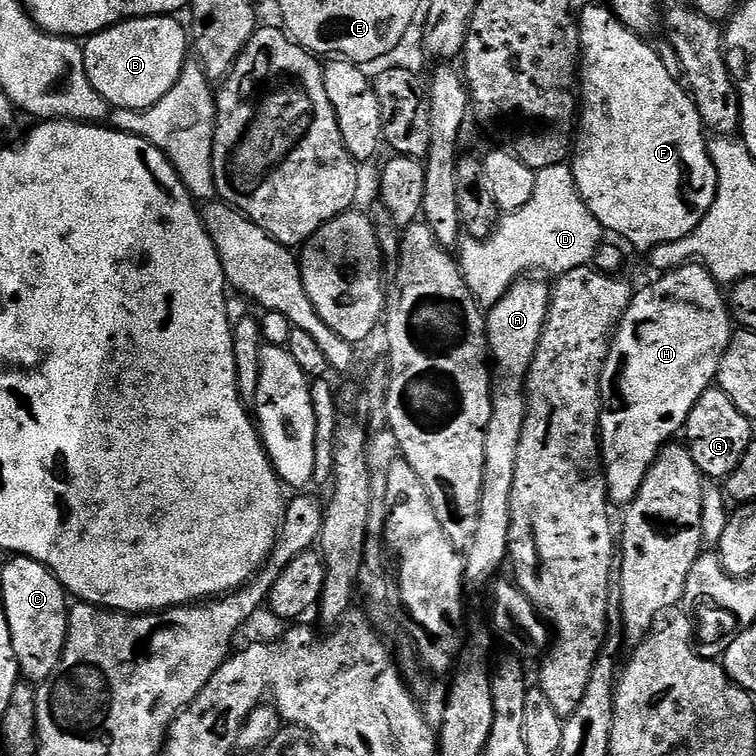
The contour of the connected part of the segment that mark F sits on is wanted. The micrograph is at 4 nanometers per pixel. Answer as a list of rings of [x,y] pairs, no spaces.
[[[603,3],[600,4],[588,4],[584,9],[579,9],[578,12],[578,23],[580,25],[578,84],[582,89],[582,107],[578,112],[578,131],[574,137],[576,153],[570,164],[572,177],[582,202],[586,202],[590,214],[594,214],[594,218],[600,224],[601,229],[608,231],[609,228],[614,235],[621,236],[621,238],[616,238],[623,241],[625,245],[633,244],[636,248],[651,250],[663,244],[678,242],[682,238],[686,238],[700,225],[702,218],[706,218],[710,206],[714,206],[714,198],[716,197],[716,168],[712,165],[712,155],[708,153],[710,140],[706,135],[704,120],[696,108],[696,102],[692,99],[689,89],[679,79],[676,81],[672,77],[667,62],[648,45],[649,41],[645,37],[639,36],[637,32],[627,28],[613,14],[611,8]]]

